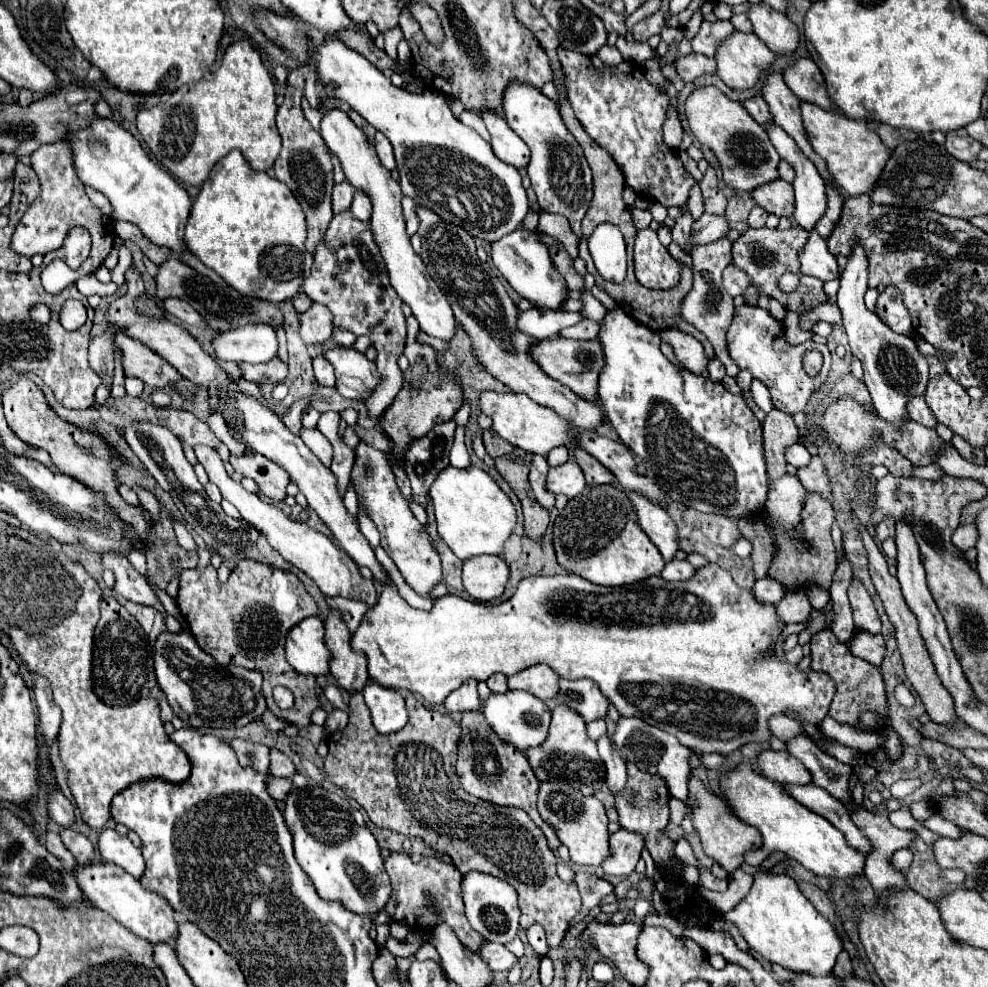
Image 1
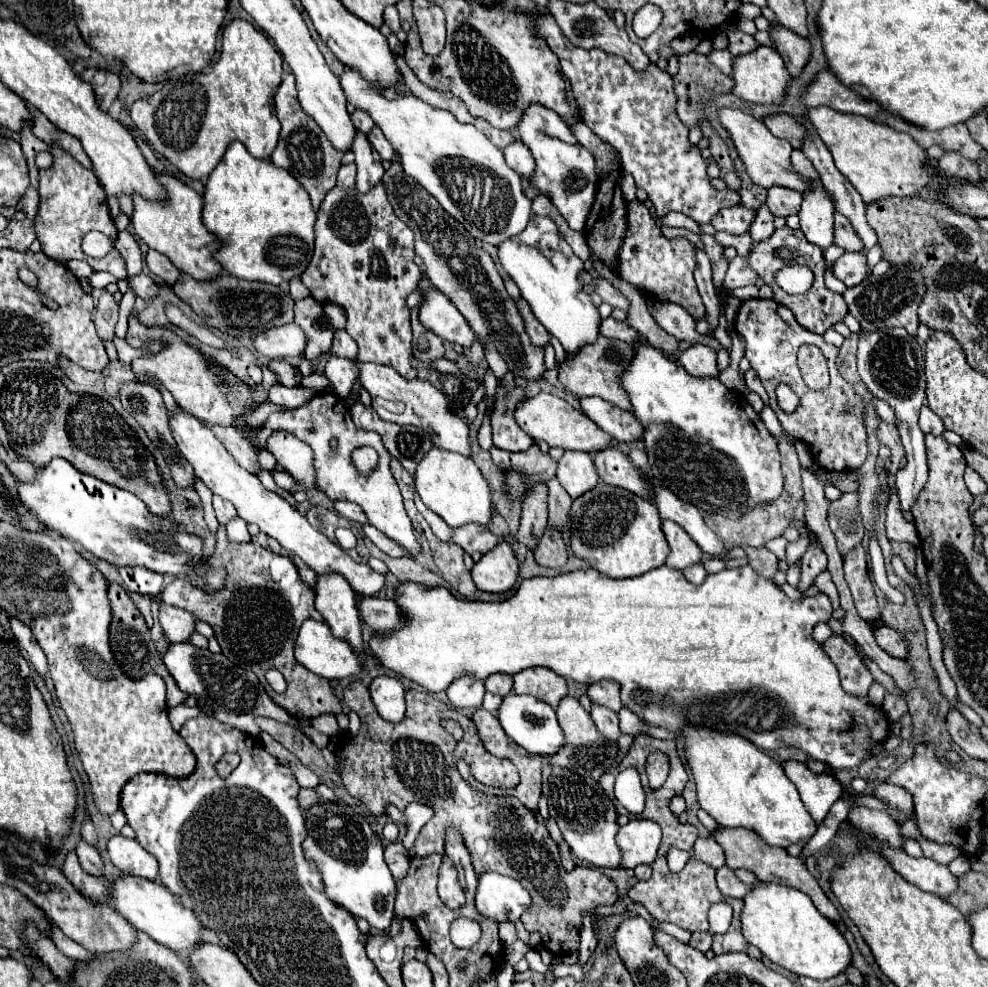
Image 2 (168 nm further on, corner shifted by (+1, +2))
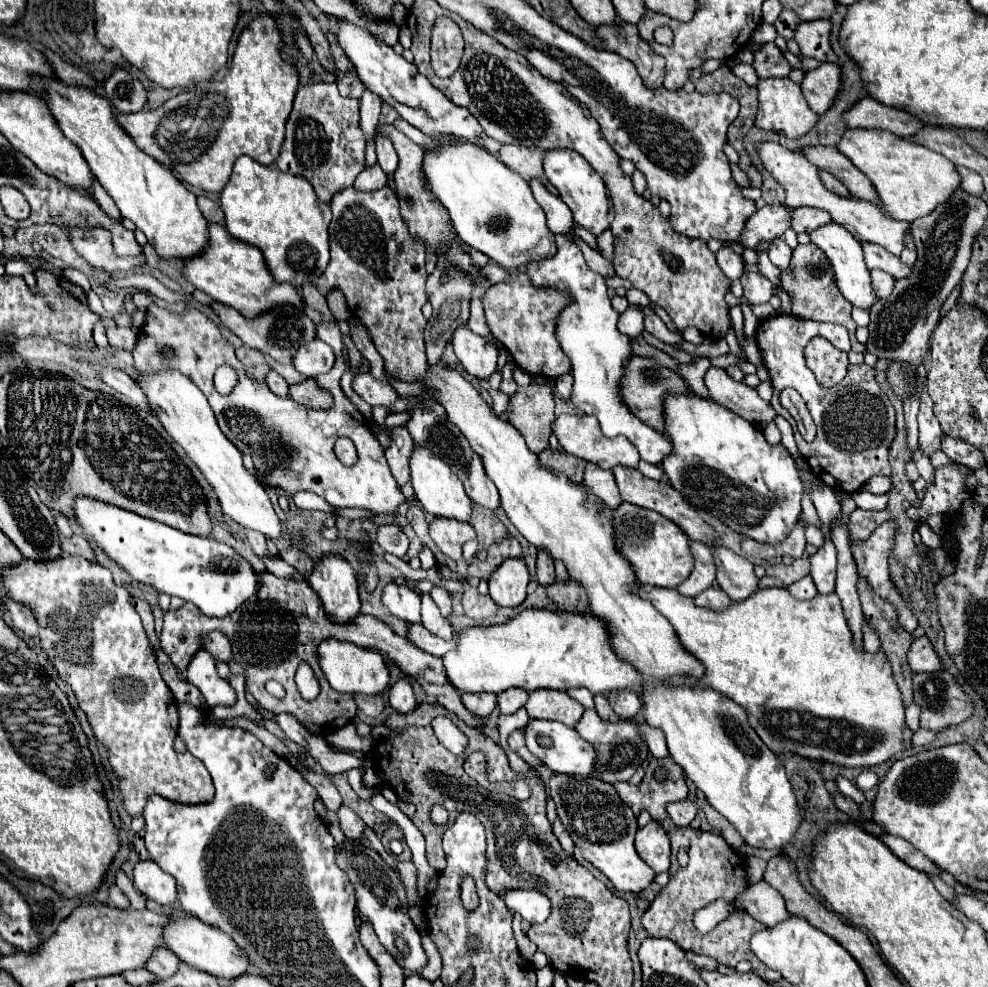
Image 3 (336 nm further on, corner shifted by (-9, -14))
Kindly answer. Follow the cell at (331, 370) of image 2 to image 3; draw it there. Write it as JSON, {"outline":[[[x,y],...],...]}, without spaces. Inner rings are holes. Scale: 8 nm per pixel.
{"outline":[[[368,372],[354,376],[352,388],[370,406],[390,406],[390,404],[394,404],[398,400],[398,394],[394,392],[394,388],[388,382],[376,380]]]}

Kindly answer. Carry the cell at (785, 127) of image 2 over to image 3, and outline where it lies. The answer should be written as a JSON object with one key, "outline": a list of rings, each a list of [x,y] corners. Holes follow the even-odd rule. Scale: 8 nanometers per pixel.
{"outline":[[[816,146],[816,148],[802,148],[802,154],[818,168],[826,170],[832,176],[836,176],[854,198],[868,200],[874,204],[880,204],[870,180],[846,158],[842,156],[834,146]]]}

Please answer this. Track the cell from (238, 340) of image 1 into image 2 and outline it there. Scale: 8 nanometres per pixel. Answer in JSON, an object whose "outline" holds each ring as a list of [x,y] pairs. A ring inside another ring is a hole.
{"outline":[[[286,324],[270,328],[254,338],[254,346],[262,356],[268,358],[294,358],[302,356],[306,348],[306,334],[298,324]]]}

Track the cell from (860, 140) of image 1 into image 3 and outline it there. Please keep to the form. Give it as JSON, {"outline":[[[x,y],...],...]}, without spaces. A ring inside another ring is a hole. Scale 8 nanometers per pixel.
{"outline":[[[848,130],[842,134],[836,148],[864,172],[882,200],[884,214],[894,220],[914,222],[916,218],[930,214],[936,204],[948,200],[960,186],[960,176],[944,156],[886,130]]]}

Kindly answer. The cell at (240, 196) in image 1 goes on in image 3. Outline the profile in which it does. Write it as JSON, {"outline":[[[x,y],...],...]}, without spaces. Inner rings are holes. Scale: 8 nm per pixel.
{"outline":[[[240,156],[234,164],[230,182],[220,194],[220,206],[228,234],[260,248],[276,284],[288,282],[300,288],[302,284],[314,282],[326,270],[330,260],[328,224],[332,212],[316,198],[308,180]]]}

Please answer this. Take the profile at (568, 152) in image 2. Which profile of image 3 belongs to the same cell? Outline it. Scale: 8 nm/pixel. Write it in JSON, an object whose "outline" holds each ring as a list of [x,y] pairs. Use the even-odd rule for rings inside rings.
{"outline":[[[568,148],[548,150],[546,156],[544,156],[544,176],[560,192],[560,198],[572,210],[572,216],[574,216],[576,224],[580,224],[582,228],[586,228],[594,236],[602,234],[610,226],[606,184],[598,176],[598,172],[578,152],[572,152]]]}

